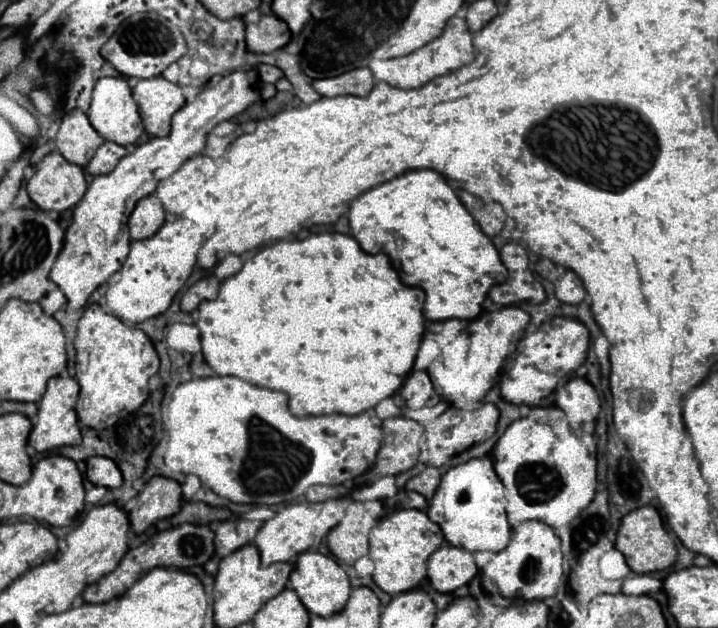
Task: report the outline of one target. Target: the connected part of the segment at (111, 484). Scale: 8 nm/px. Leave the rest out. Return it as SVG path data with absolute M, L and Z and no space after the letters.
M93 456L87 460L87 480L95 486L103 488L117 488L123 482L123 476L119 478L119 468L113 460L103 456Z

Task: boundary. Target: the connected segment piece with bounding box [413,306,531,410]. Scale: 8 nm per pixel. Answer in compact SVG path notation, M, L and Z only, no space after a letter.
M503 306L495 312L483 312L473 320L465 320L465 323L459 319L445 321L441 332L431 334L426 331L423 336L431 336L439 344L441 352L427 368L415 368L414 364L413 370L427 370L440 399L457 401L457 408L461 410L477 409L487 402L485 396L489 392L497 392L498 400L501 400L498 383L505 358L523 338L529 322L531 316L519 306Z

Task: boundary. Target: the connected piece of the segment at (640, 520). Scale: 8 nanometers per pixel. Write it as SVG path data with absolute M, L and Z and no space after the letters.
M655 506L637 508L635 512L627 514L621 520L621 528L619 528L619 534L617 534L615 548L619 552L623 552L623 556L627 558L629 568L633 572L637 572L637 574L667 570L677 562L677 546L673 542L673 538L669 536L669 532L665 530L663 518L661 518L661 514L659 514L659 510Z

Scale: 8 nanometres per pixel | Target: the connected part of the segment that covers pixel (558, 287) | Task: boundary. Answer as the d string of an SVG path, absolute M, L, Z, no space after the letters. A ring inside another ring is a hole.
M567 270L555 282L555 296L565 304L579 304L585 298L585 288L573 270Z

